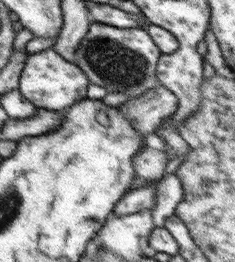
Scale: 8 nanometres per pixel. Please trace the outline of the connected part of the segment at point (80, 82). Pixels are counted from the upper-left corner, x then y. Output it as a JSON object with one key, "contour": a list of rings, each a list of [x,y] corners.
{"contour":[[[51,48],[29,55],[21,71],[18,89],[28,101],[36,105],[37,109],[42,107],[44,110],[60,111],[60,109],[74,105],[76,101],[86,99],[88,83],[90,81],[82,73],[80,67],[76,67],[74,63],[68,63],[56,50]]]}

